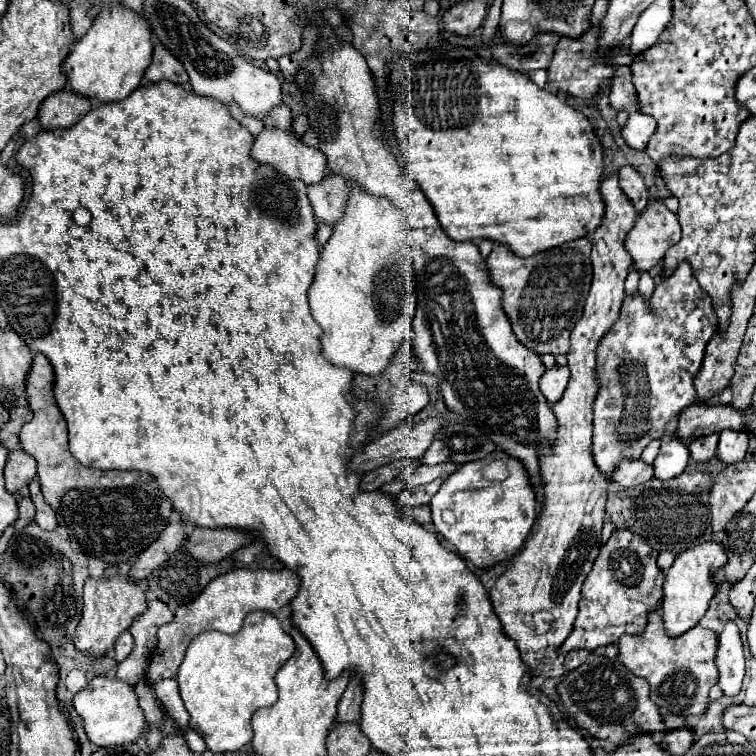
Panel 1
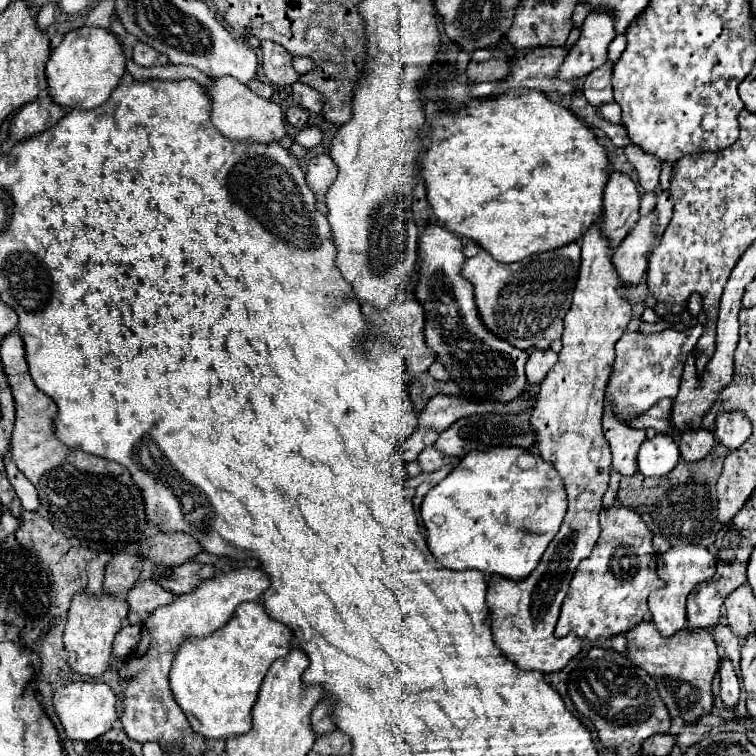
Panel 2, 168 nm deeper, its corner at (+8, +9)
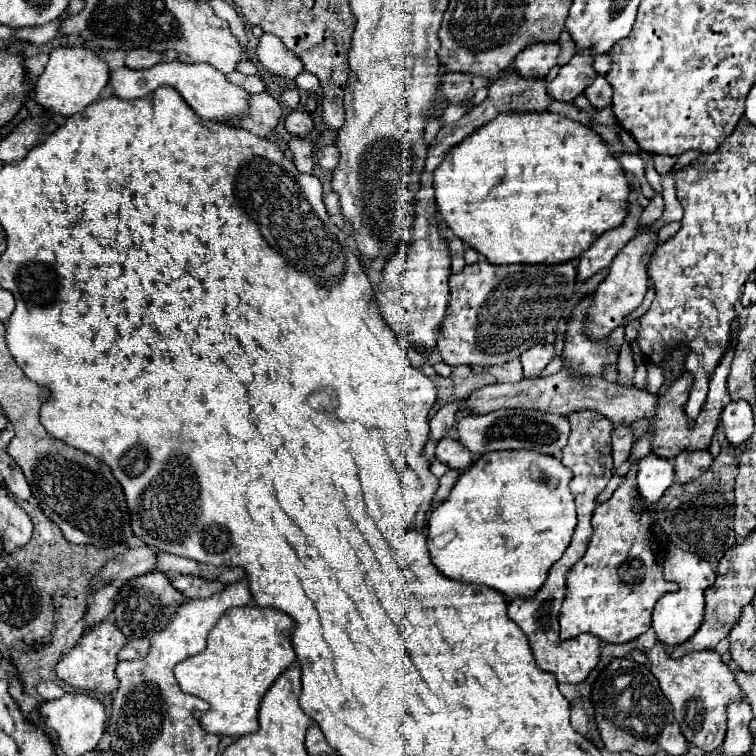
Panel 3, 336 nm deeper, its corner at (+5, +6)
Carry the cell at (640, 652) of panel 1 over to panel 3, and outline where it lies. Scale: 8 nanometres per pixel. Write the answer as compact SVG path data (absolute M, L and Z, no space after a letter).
M657 643L655 647L647 649L645 655L649 659L651 673L657 677L661 685L661 691L667 695L667 699L673 705L675 719L679 721L685 739L701 747L703 751L717 749L723 743L727 729L725 725L727 703L743 697L729 667L721 661L721 657L715 651L697 651L697 653L689 653L687 657L673 659L663 643Z

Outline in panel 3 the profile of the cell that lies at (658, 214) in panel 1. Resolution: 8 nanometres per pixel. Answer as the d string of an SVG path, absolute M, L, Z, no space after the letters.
M643 231L637 233L613 259L609 267L609 275L599 283L597 291L593 293L593 305L587 311L587 335L593 339L603 339L607 337L621 321L625 315L635 311L645 293L647 293L647 265L651 259L651 253L655 251L659 243L659 233L657 231Z

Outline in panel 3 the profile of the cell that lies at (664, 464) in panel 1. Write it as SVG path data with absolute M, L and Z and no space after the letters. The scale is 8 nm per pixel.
M649 453L637 463L637 491L645 507L655 503L673 481L675 469L671 461L663 461Z

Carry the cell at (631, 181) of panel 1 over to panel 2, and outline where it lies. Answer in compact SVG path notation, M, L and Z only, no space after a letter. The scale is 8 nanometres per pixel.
M614 172L604 190L604 220L600 220L600 232L606 234L612 244L610 250L618 248L628 230L638 222L640 196L636 184L620 172Z

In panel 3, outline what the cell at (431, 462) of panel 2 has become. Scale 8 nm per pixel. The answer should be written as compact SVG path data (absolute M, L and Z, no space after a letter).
M443 437L443 439L437 443L437 453L435 453L435 457L437 457L441 463L445 463L449 469L459 469L459 471L467 469L467 467L473 463L471 453L467 453L467 451L459 445L459 441L455 441L455 439L451 439L451 437Z

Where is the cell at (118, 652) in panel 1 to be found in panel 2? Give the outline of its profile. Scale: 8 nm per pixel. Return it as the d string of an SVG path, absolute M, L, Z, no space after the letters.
M138 624L124 626L120 634L114 638L114 656L124 658L129 654L134 654L141 639L141 629L142 627Z

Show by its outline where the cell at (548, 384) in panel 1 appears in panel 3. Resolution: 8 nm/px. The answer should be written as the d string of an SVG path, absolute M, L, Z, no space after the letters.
M535 345L521 355L525 377L537 377L555 357L553 345Z

